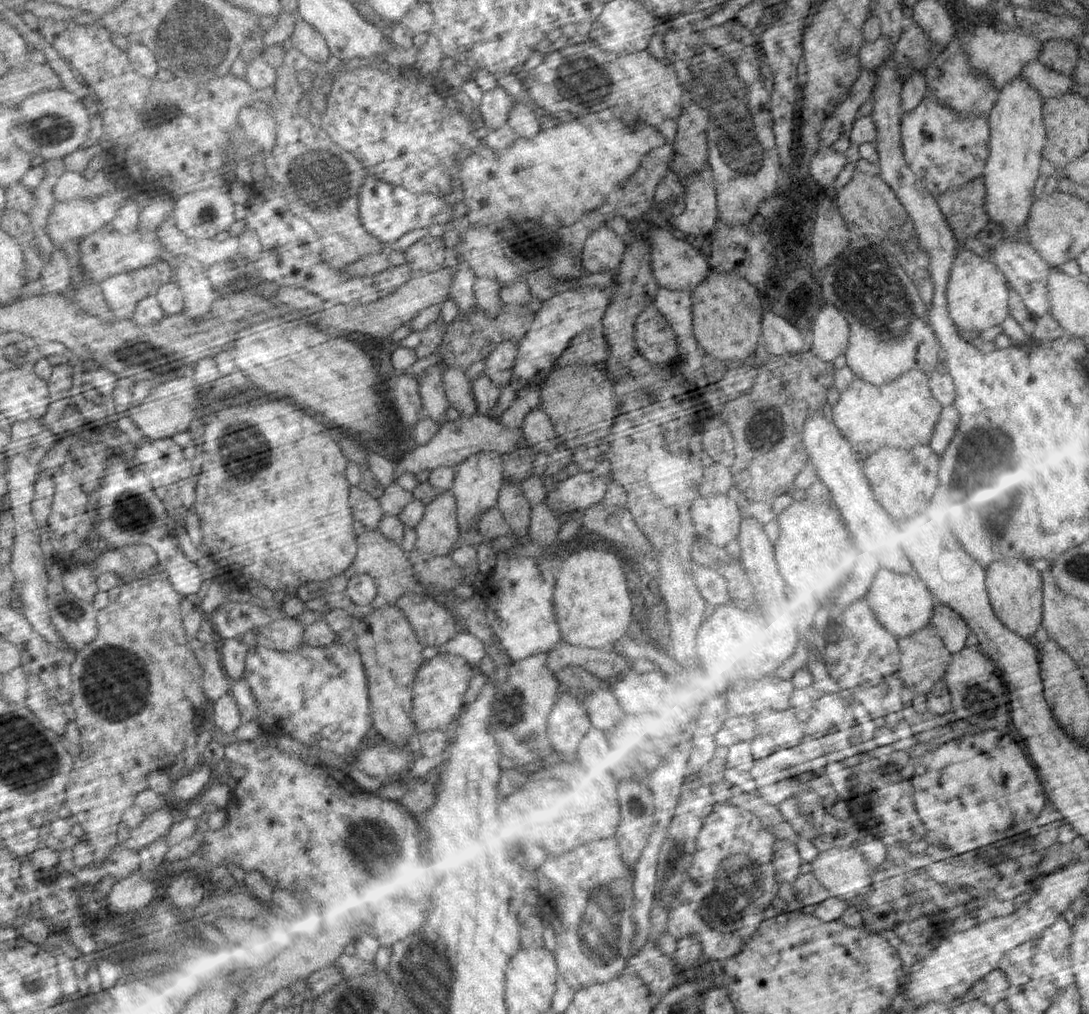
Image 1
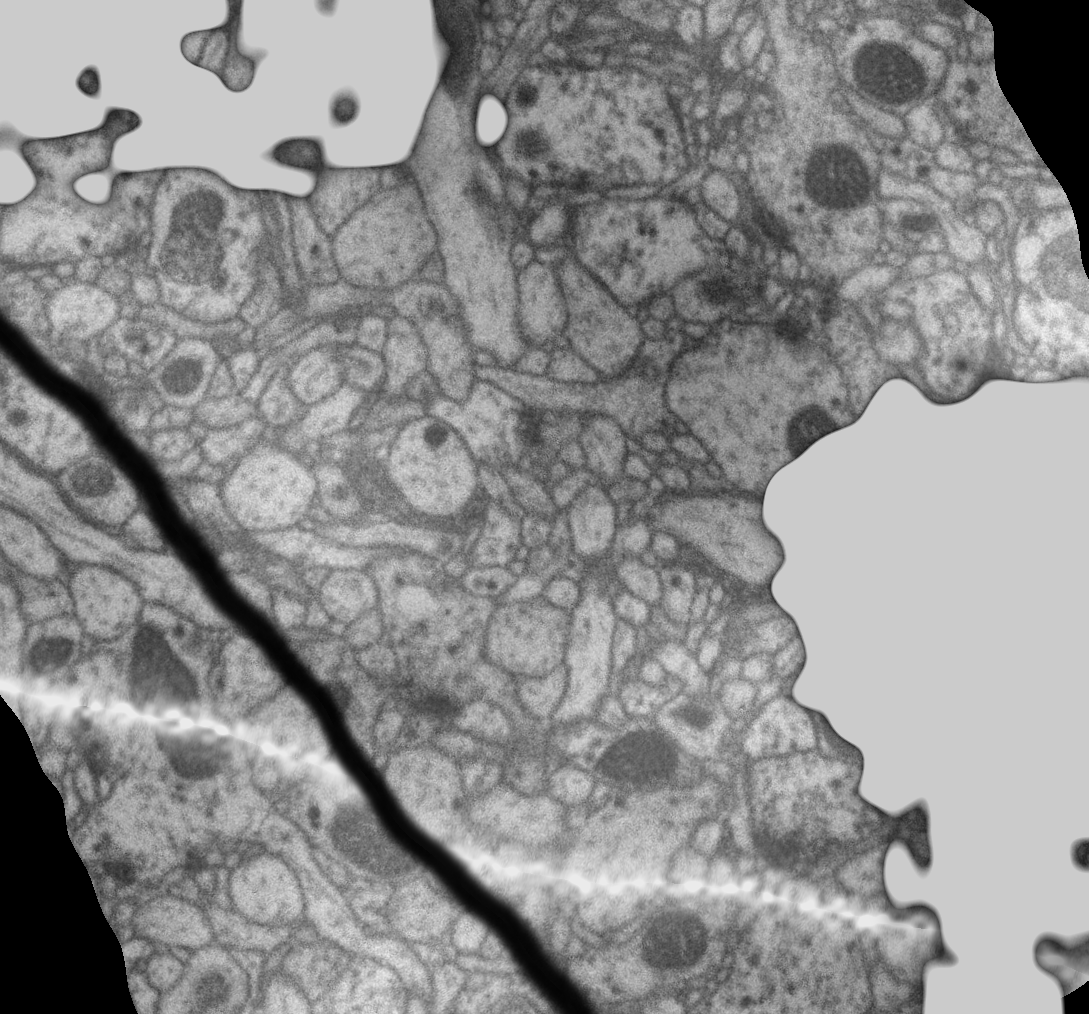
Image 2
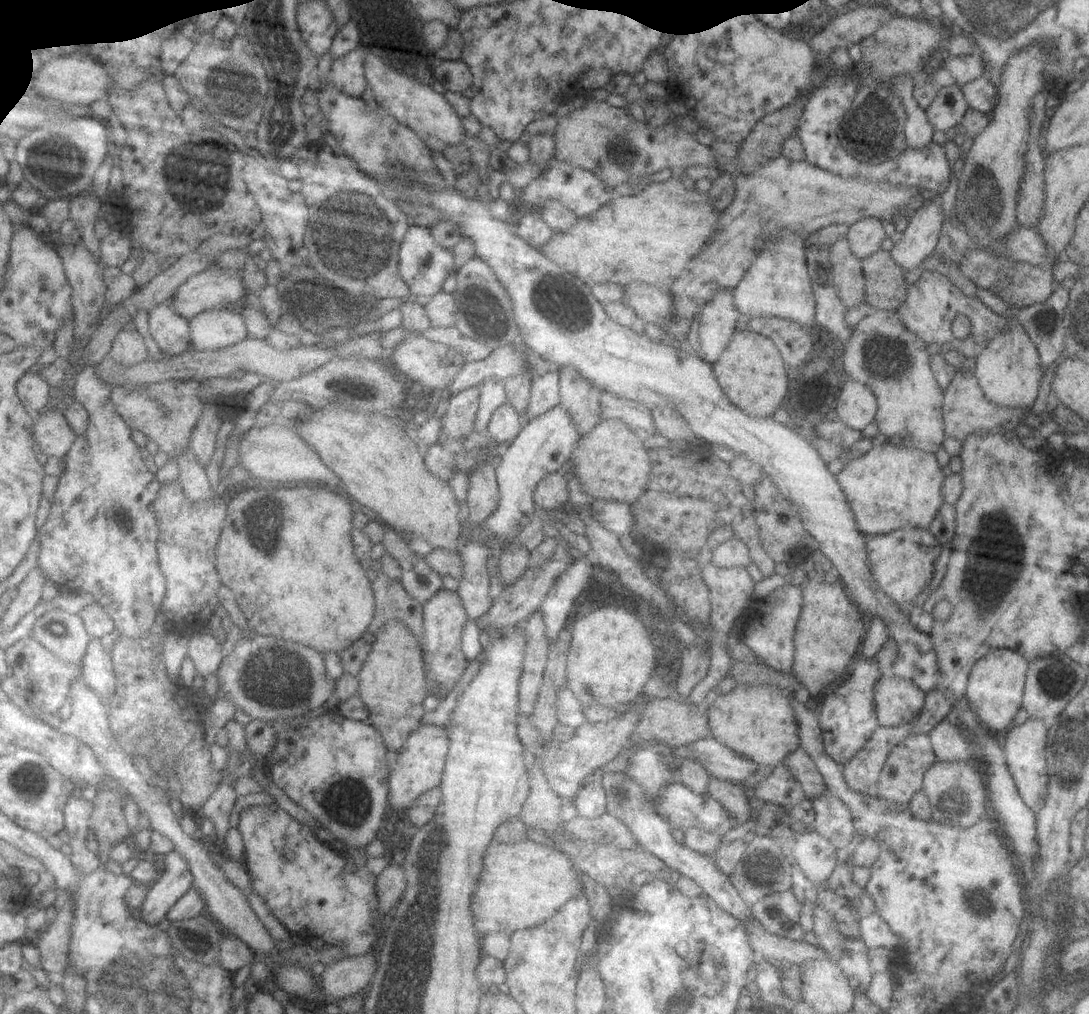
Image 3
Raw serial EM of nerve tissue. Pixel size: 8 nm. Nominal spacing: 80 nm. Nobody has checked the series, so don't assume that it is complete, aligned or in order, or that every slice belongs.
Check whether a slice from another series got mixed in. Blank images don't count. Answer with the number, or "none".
none

